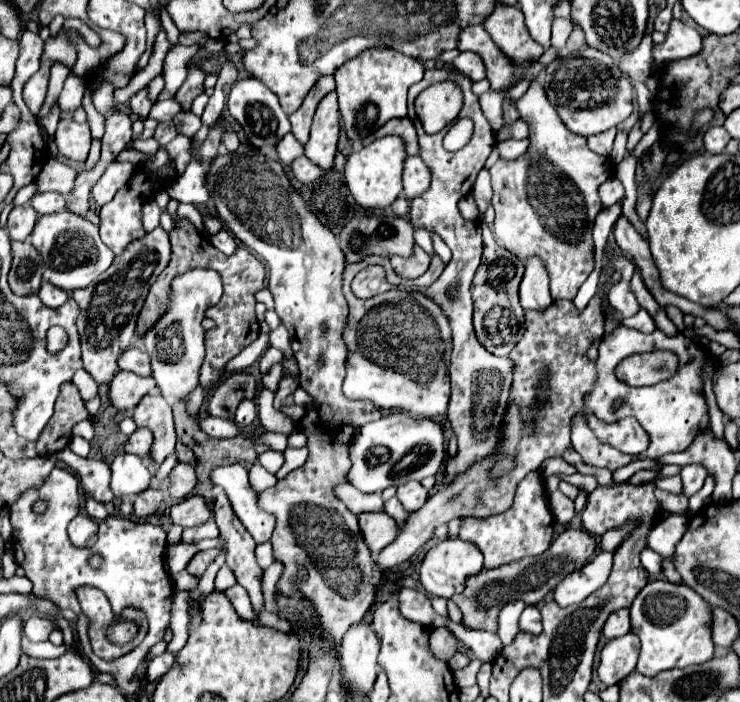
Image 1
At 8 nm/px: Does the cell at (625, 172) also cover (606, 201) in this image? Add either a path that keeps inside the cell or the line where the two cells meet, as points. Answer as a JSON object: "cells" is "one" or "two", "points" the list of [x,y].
{"cells":"two","points":[[614,174],[621,181],[625,189],[625,197],[621,203]]}

